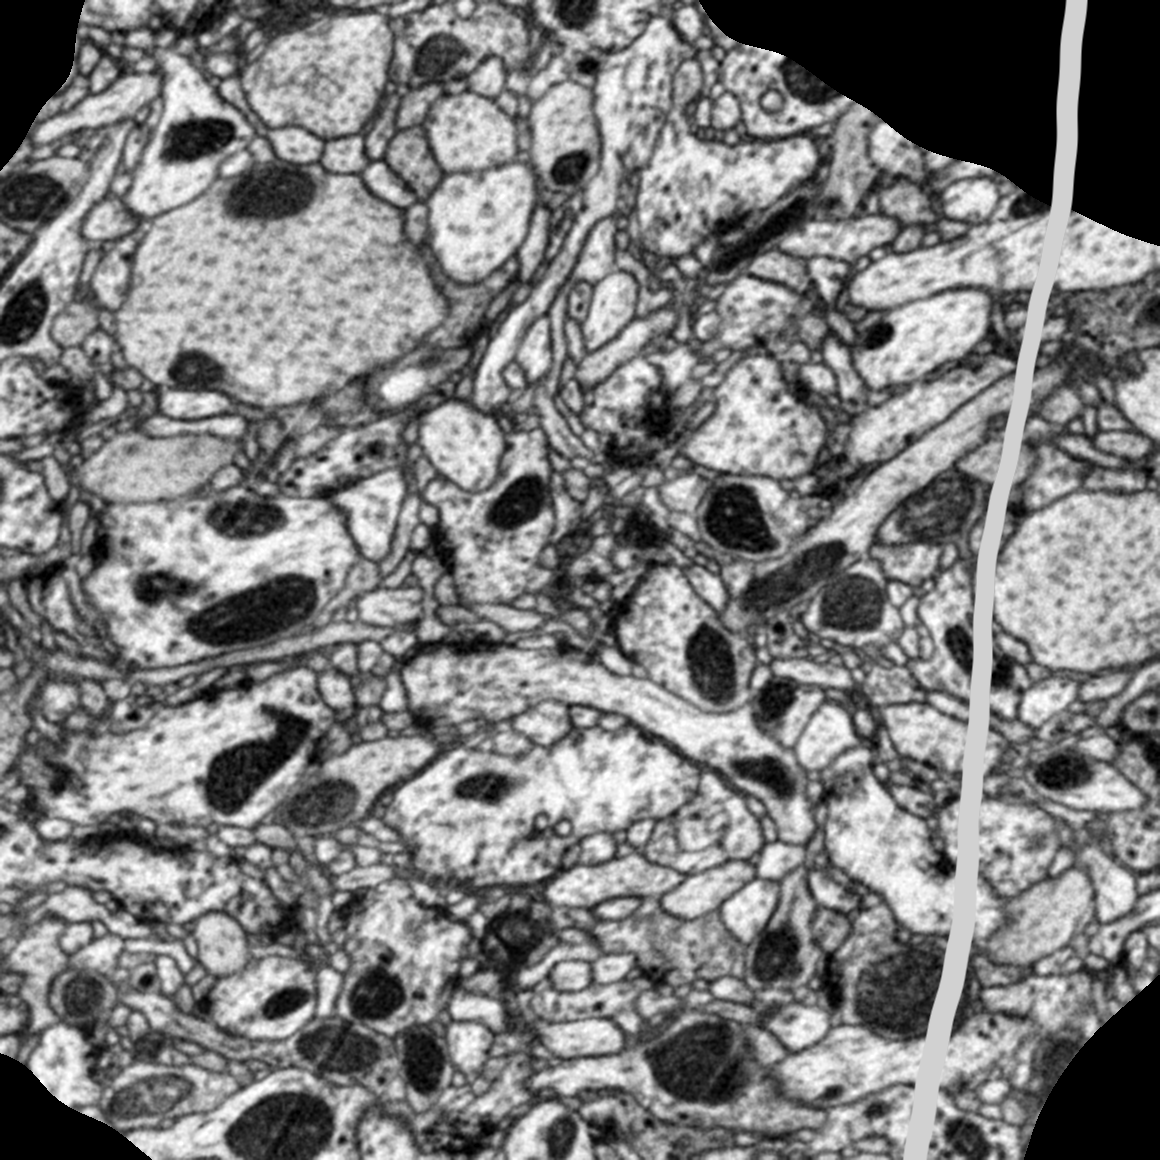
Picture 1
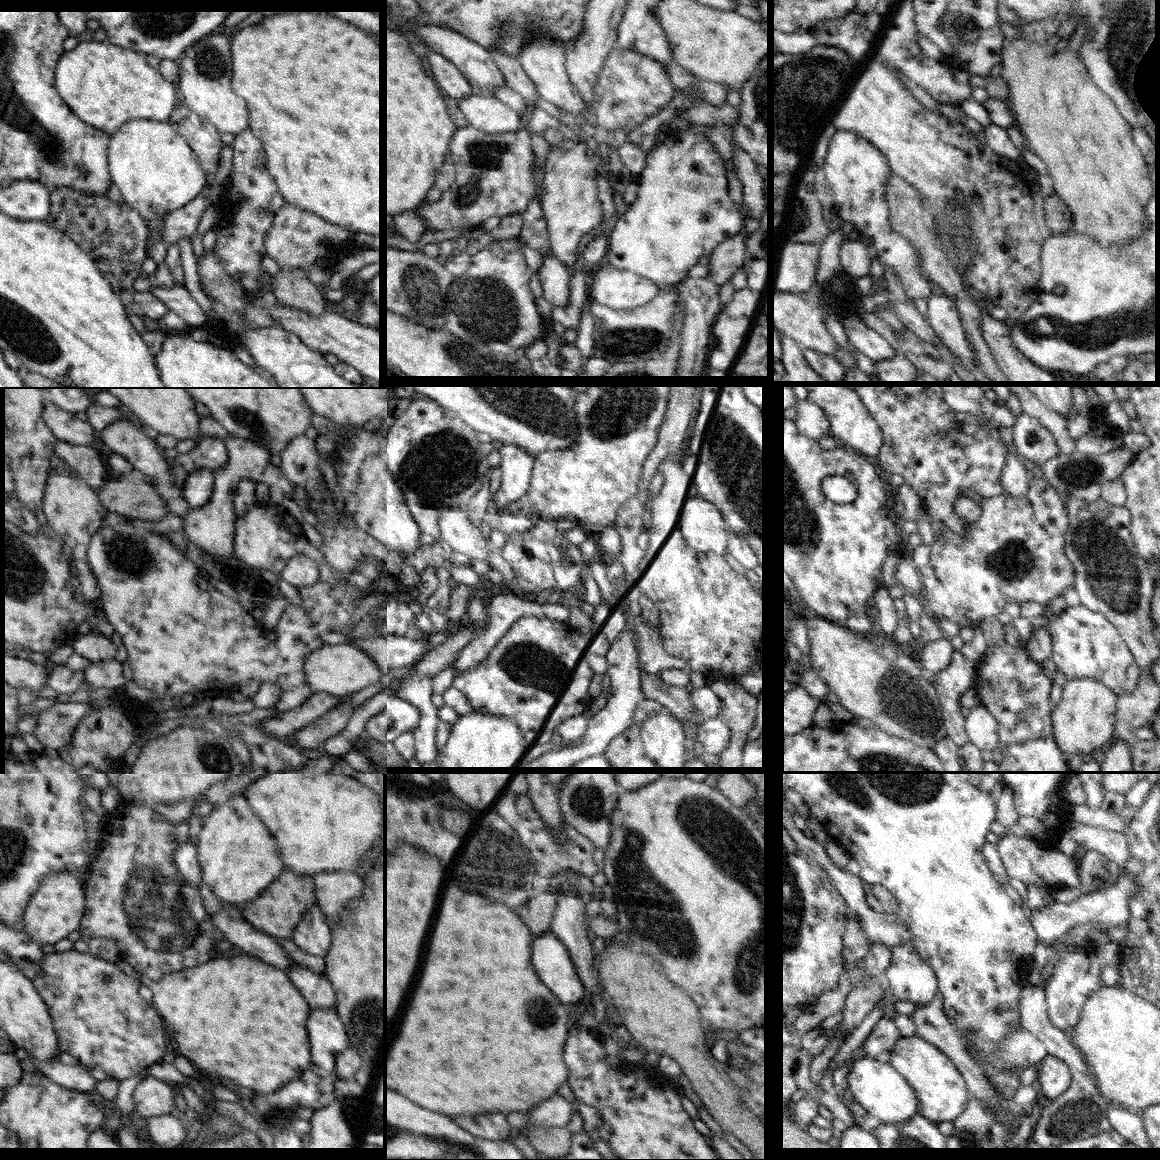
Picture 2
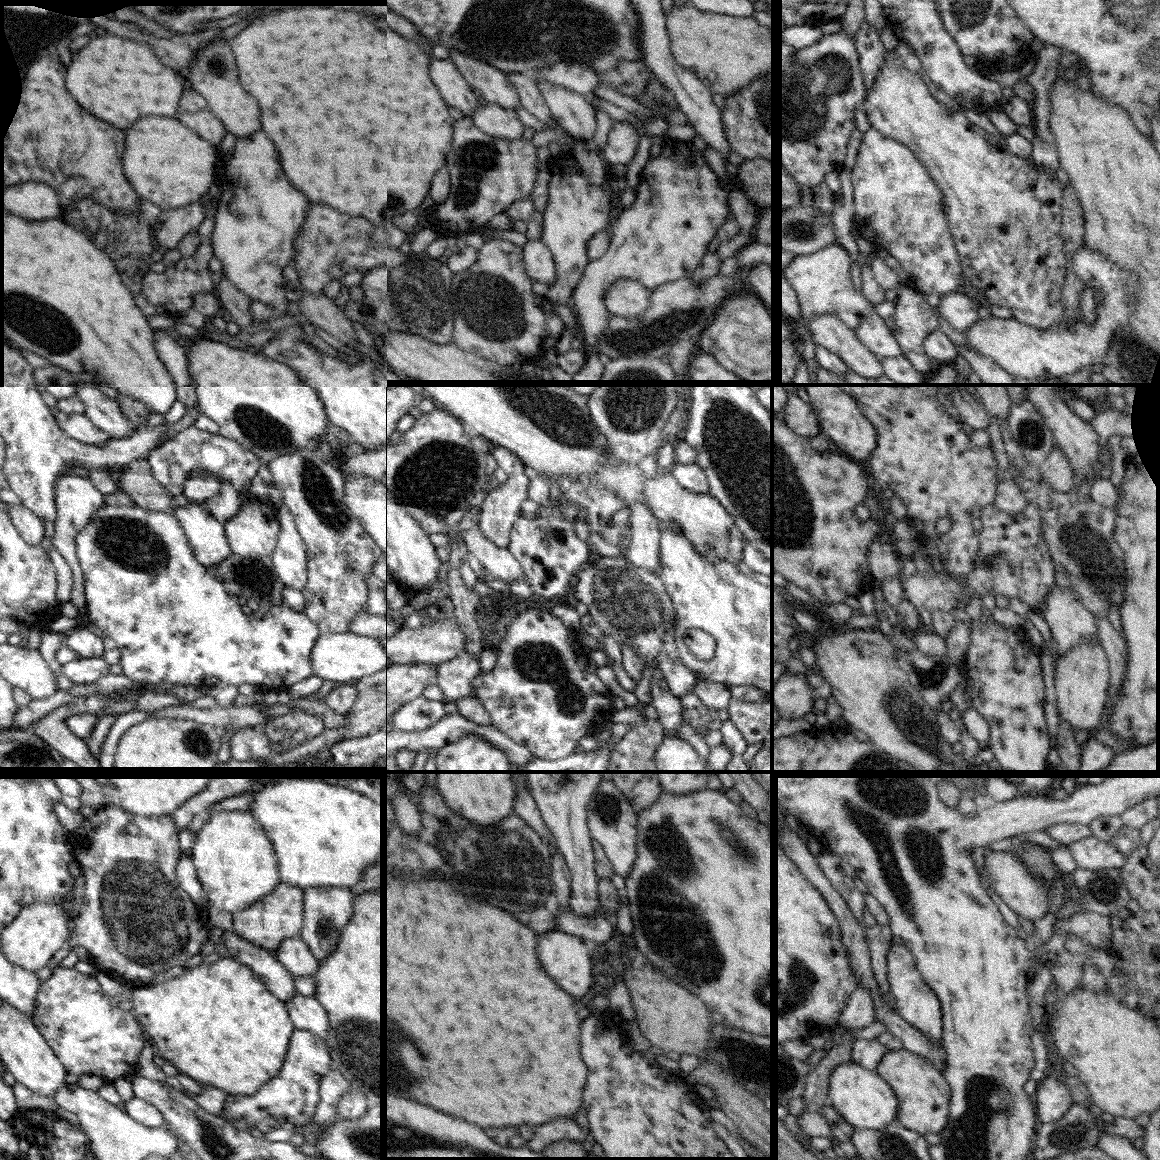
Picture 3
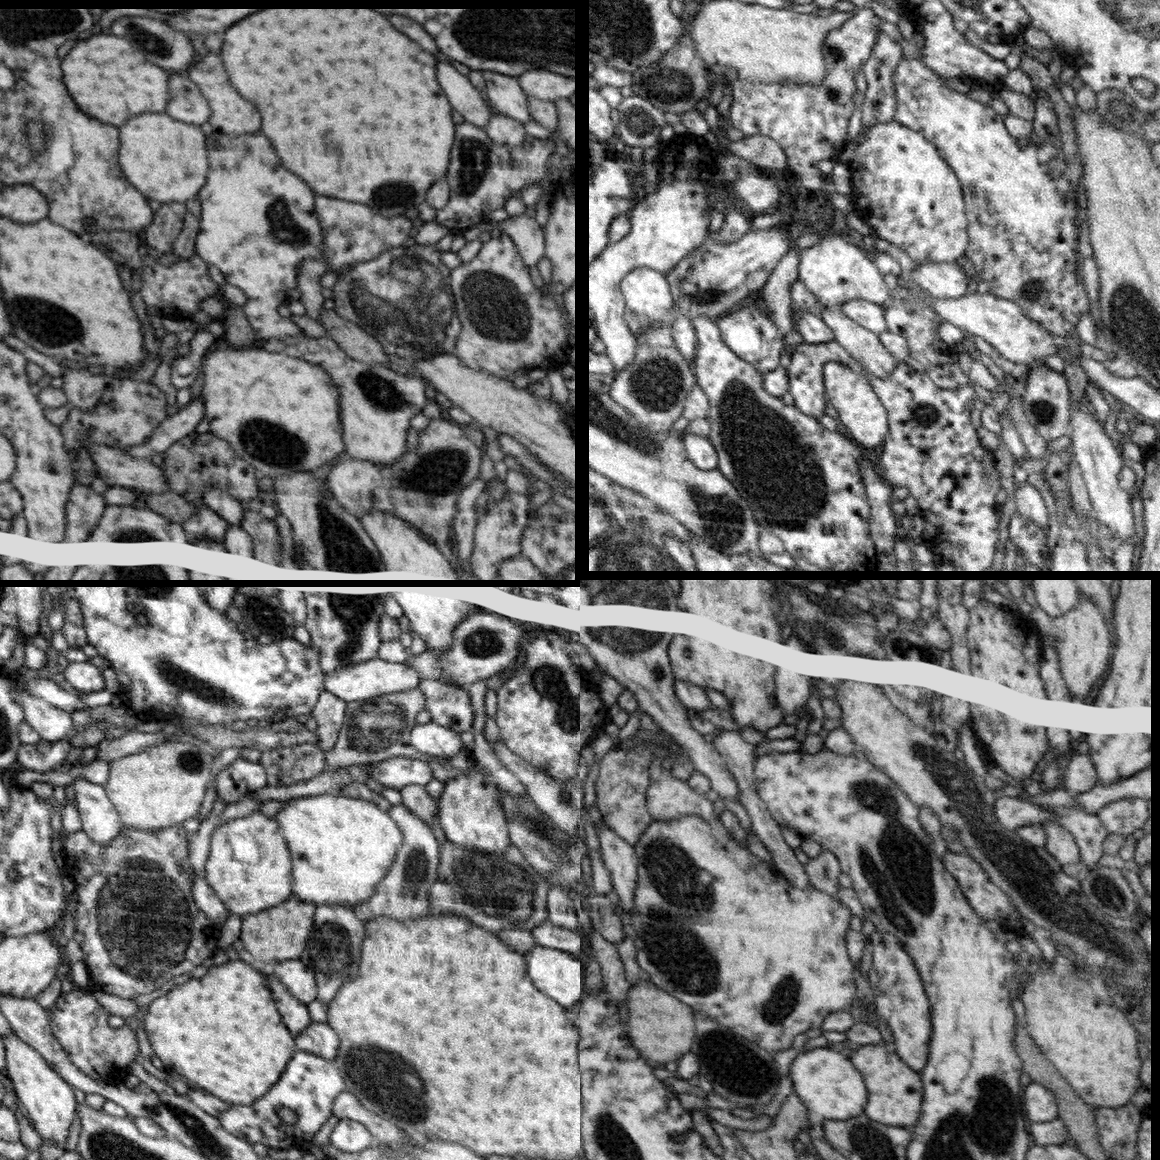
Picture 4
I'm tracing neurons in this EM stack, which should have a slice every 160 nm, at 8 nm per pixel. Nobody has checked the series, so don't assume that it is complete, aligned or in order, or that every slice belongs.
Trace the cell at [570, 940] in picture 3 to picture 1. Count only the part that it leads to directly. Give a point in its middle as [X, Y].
[179, 404]

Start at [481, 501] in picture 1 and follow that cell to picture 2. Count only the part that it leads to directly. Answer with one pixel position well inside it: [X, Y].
[549, 678]

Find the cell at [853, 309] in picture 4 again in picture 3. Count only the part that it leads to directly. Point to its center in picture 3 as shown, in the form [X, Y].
[874, 333]

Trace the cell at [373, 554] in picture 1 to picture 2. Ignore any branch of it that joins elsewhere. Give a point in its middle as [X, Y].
[588, 798]

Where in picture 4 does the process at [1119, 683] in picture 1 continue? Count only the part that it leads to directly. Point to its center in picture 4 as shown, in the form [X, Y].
[464, 98]

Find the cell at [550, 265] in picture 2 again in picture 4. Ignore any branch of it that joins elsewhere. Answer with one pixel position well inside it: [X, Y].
[528, 235]

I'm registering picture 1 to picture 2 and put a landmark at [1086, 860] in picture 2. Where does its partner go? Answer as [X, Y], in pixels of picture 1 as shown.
[92, 901]

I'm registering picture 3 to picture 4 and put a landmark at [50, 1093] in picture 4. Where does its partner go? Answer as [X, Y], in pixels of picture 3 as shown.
[46, 1078]

